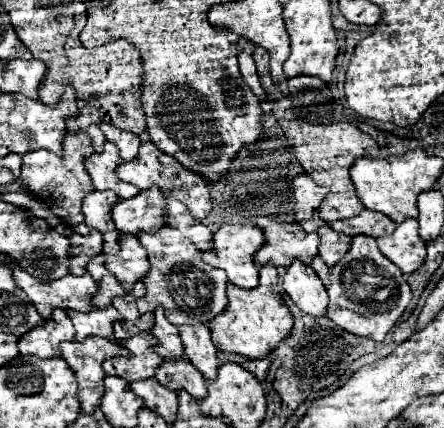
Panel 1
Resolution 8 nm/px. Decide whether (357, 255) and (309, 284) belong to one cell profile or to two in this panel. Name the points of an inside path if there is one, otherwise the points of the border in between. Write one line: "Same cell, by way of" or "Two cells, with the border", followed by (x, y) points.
Two cells, with the border (311, 264), (314, 272), (316, 272), (318, 278), (322, 280), (322, 284), (326, 287), (329, 296), (326, 315)

